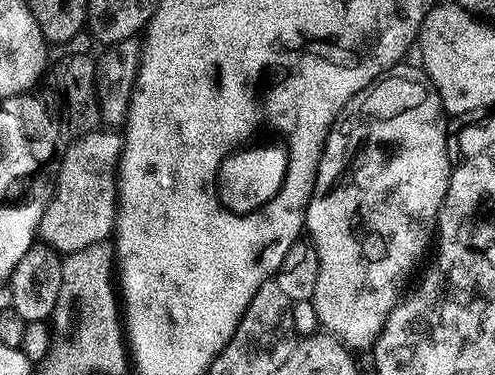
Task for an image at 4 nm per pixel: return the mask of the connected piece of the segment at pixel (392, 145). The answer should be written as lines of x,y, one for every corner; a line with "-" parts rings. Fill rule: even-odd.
389,74
384,78
365,88
355,98
351,98
349,105
342,110
337,118
337,123
329,132
329,137
325,143
325,149
319,162
317,171
317,181
313,187
313,197
309,200
309,205
305,208
305,228
308,239
315,246
319,254
319,282
315,282
315,294
312,304
317,315
318,325
326,333
332,334
341,341
342,344
350,346
352,349
365,348
372,349
378,334
383,330
389,312
397,305
403,293
406,291
405,283
409,280
409,275
413,272
413,267
425,256
425,251
430,251
435,240
437,231
437,219
443,206
443,198
447,194
449,185
449,174
451,163
449,164
449,134
447,131
447,113
441,107
441,95
433,88
432,84
424,79
412,80
409,76
397,76

